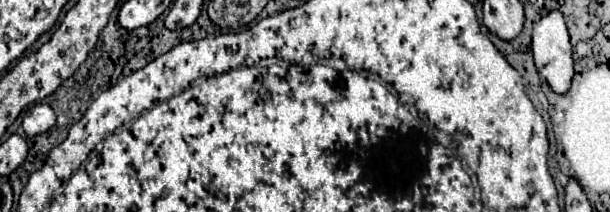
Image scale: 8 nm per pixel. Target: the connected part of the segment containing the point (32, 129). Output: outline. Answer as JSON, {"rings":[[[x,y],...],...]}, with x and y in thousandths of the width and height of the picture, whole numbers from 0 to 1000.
{"rings":[[[62,486],[43,533],[43,552],[36,571],[36,608],[43,618],[46,646],[56,646],[56,637],[75,627],[89,580],[92,580],[92,542],[82,514],[82,495]]]}

